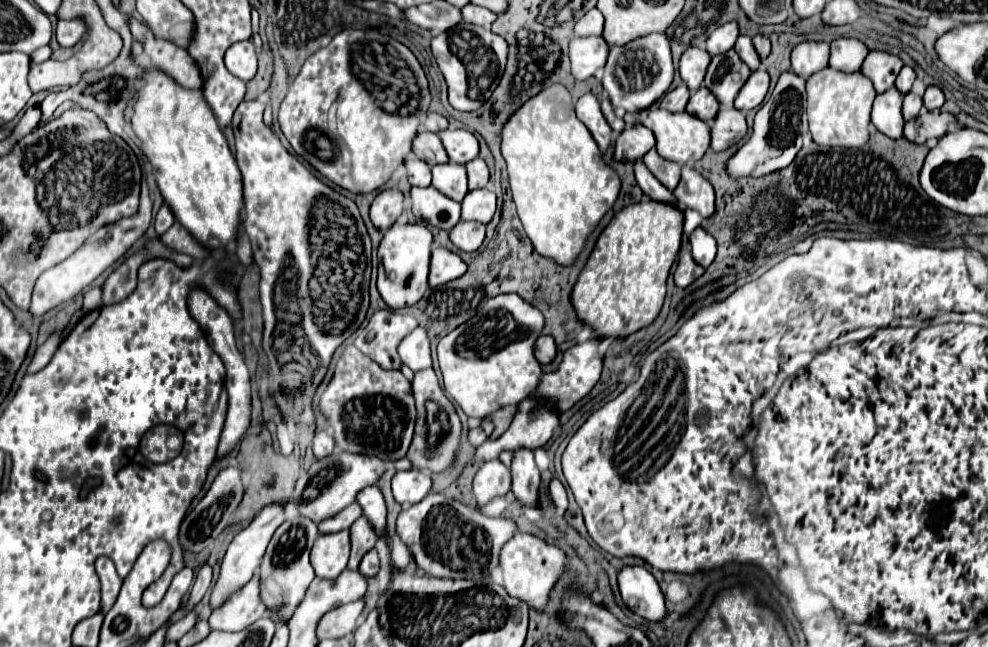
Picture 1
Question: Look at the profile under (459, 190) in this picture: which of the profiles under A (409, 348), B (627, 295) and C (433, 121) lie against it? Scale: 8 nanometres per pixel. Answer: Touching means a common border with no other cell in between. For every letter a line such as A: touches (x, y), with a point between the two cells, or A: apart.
A: apart
B: apart
C: apart

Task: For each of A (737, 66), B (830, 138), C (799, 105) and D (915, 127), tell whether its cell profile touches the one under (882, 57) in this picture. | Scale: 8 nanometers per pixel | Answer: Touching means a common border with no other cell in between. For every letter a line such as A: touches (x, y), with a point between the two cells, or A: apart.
A: apart
B: touches (870, 80)
C: apart
D: apart

